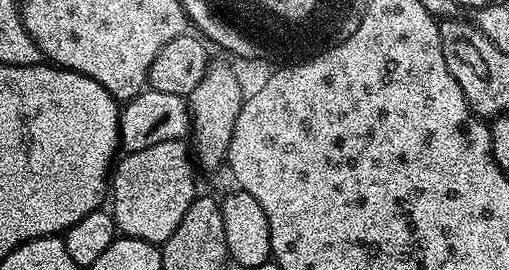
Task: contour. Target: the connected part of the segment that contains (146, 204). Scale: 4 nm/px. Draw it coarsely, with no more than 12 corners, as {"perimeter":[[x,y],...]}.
{"perimeter":[[182,139],[109,175],[120,236],[162,245],[193,198]]}

